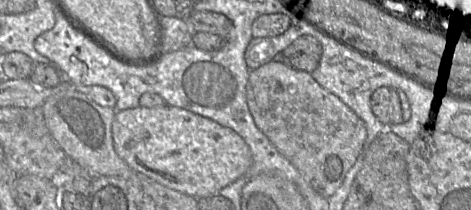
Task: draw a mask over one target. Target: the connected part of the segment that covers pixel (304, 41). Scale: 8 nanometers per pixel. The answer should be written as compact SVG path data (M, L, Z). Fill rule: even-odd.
M304 35L277 54L273 60L279 60L294 69L312 73L318 67L322 54L321 43L313 36Z

